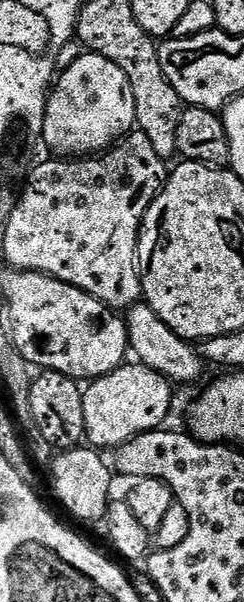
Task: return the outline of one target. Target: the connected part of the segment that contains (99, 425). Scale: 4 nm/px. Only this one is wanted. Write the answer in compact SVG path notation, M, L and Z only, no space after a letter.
M131 365L118 366L113 373L94 379L84 389L86 441L92 447L118 448L145 432L160 429L166 423L163 421L171 410L172 383L153 368Z

